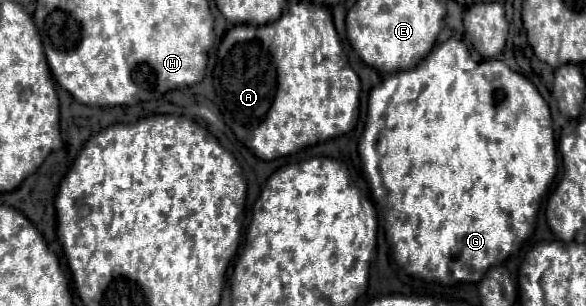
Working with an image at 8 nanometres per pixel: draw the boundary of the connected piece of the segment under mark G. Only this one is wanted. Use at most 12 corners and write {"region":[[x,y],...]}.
{"region":[[458,39],[369,95],[394,261],[476,283],[533,232],[548,103]]}

